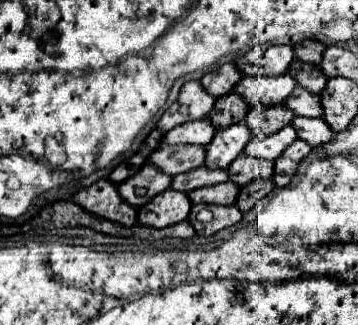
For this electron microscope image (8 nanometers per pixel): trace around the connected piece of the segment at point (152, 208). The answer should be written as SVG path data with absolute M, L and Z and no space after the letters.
M167 189L157 197L153 197L147 205L137 209L137 223L163 229L167 225L185 221L189 215L189 209L191 209L191 201L187 193Z

